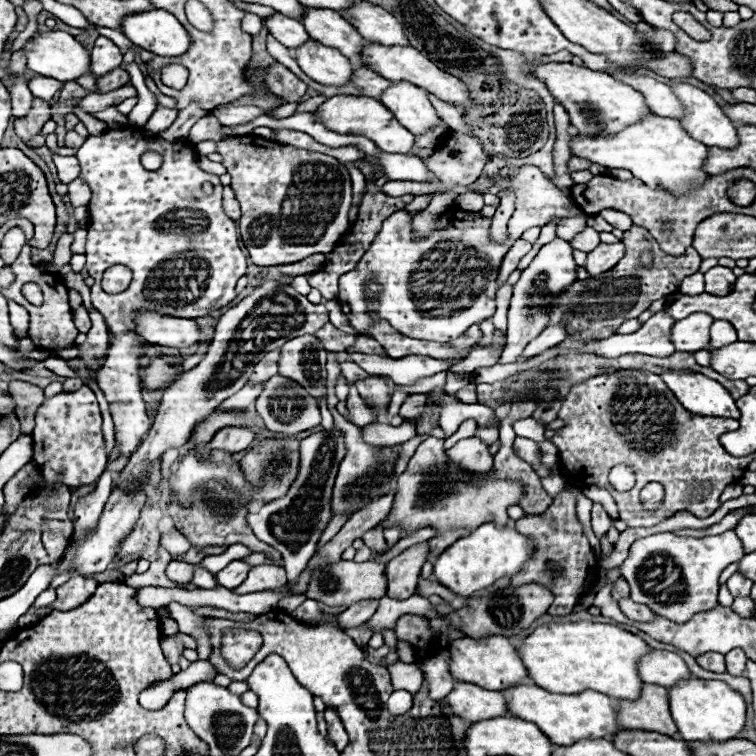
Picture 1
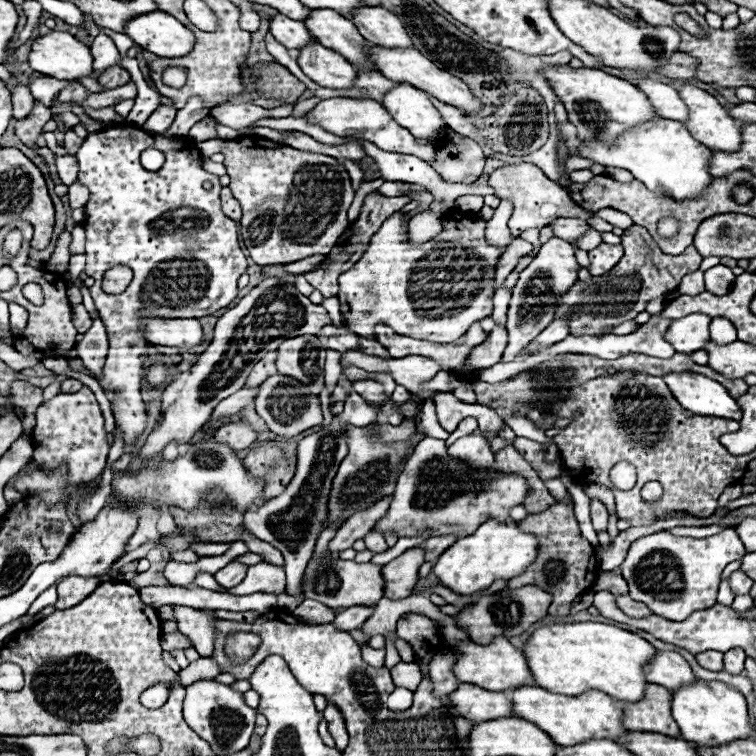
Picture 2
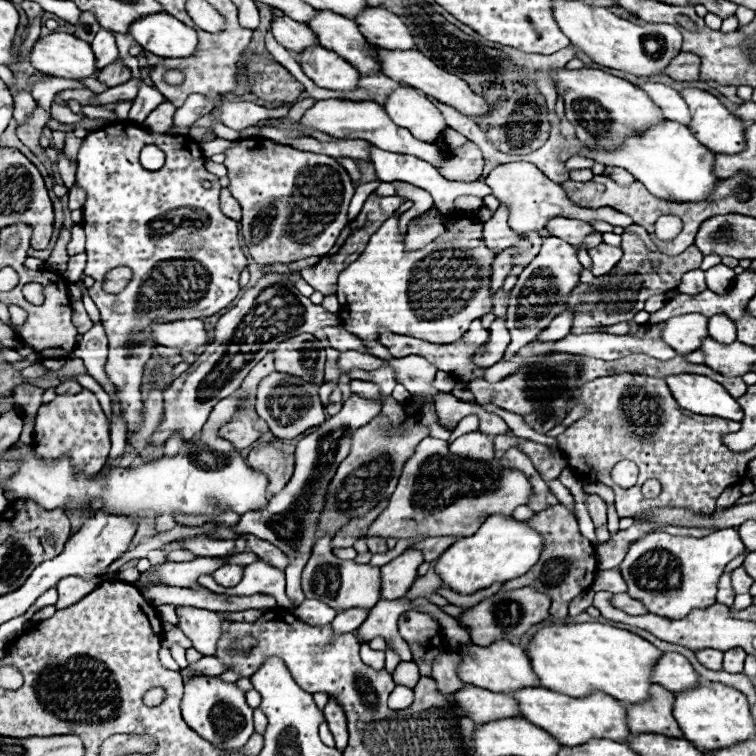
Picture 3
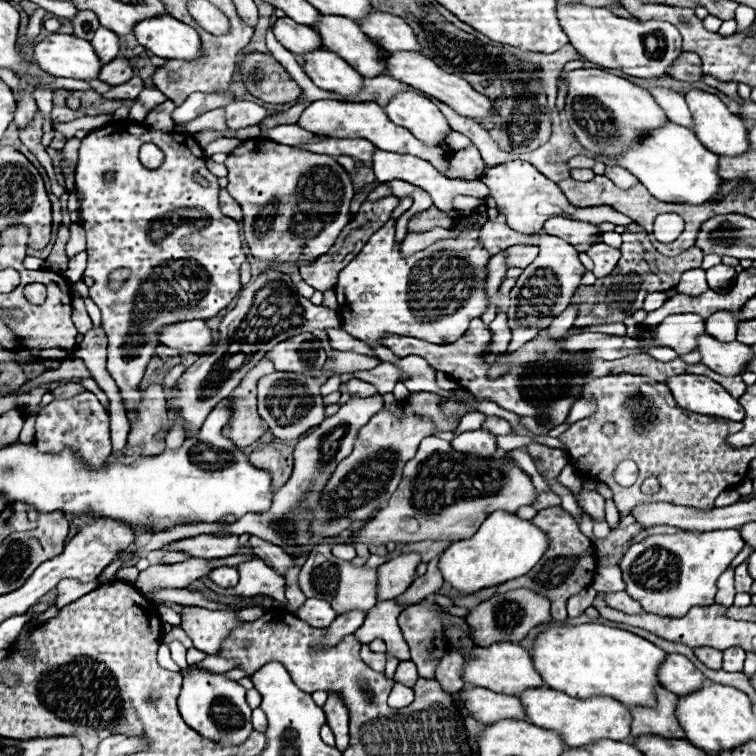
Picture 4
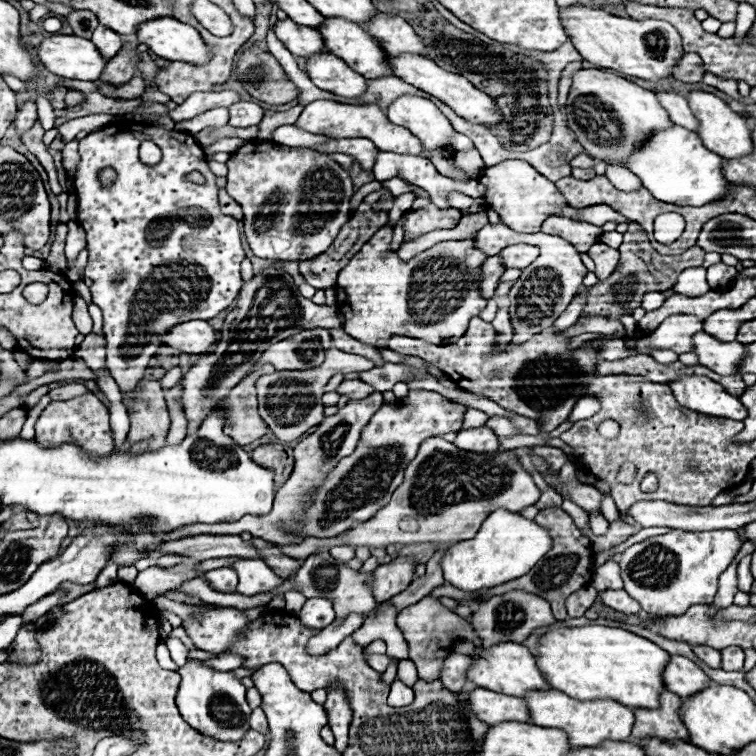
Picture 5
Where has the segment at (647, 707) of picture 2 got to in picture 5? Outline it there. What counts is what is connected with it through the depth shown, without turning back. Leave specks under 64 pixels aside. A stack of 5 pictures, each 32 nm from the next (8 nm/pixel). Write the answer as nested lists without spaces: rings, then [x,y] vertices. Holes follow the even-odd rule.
[[[662,690],[660,692],[660,708],[648,710],[648,708],[634,708],[634,726],[632,726],[632,738],[660,738],[660,740],[690,740],[688,730],[680,722],[678,708],[682,704],[682,698]]]

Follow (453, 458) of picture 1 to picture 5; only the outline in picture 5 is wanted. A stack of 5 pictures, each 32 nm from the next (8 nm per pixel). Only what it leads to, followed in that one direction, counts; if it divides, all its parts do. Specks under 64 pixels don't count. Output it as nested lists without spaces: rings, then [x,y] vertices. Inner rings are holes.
[[[486,426],[462,430],[462,432],[458,432],[454,446],[460,450],[468,450],[468,452],[494,454],[498,450],[498,436],[492,434],[492,430],[488,430]]]

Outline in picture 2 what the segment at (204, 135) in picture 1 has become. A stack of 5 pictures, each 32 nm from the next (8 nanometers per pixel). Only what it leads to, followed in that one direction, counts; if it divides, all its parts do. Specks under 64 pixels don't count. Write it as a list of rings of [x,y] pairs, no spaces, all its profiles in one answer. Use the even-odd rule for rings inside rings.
[[[206,118],[206,120],[200,120],[198,124],[192,126],[190,130],[190,138],[194,142],[204,142],[204,140],[214,140],[214,136],[218,136],[216,132],[216,120],[214,118]]]

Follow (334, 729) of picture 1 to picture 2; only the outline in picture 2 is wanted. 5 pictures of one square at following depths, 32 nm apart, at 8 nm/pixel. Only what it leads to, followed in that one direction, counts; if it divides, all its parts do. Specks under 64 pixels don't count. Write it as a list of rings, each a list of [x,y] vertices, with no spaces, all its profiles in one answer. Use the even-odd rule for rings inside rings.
[[[328,704],[326,710],[324,710],[324,720],[328,722],[328,730],[336,742],[336,748],[338,750],[344,750],[346,744],[348,744],[348,732],[346,732],[346,726],[344,726],[344,720],[342,720],[342,714],[336,706]]]

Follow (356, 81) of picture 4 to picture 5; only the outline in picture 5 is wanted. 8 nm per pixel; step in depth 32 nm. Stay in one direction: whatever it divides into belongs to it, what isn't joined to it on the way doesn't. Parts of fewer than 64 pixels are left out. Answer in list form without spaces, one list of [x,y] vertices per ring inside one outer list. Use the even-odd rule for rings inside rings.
[[[332,52],[312,54],[306,60],[306,72],[318,88],[344,98],[354,98],[364,92],[366,80]]]

